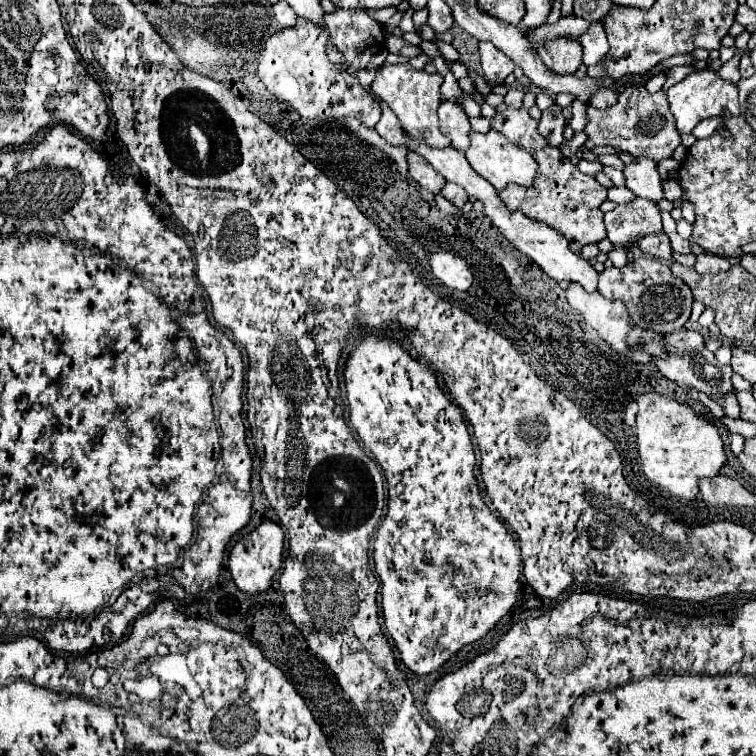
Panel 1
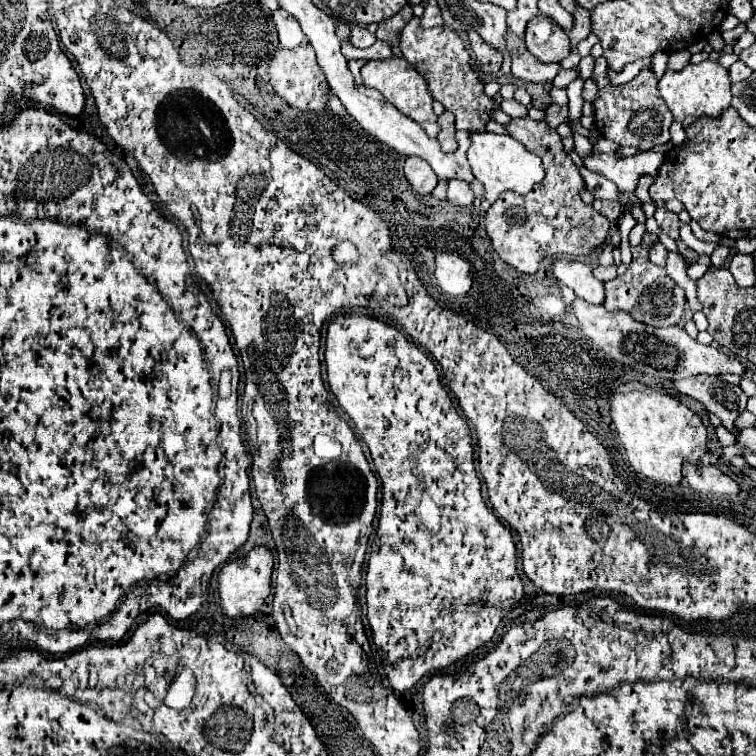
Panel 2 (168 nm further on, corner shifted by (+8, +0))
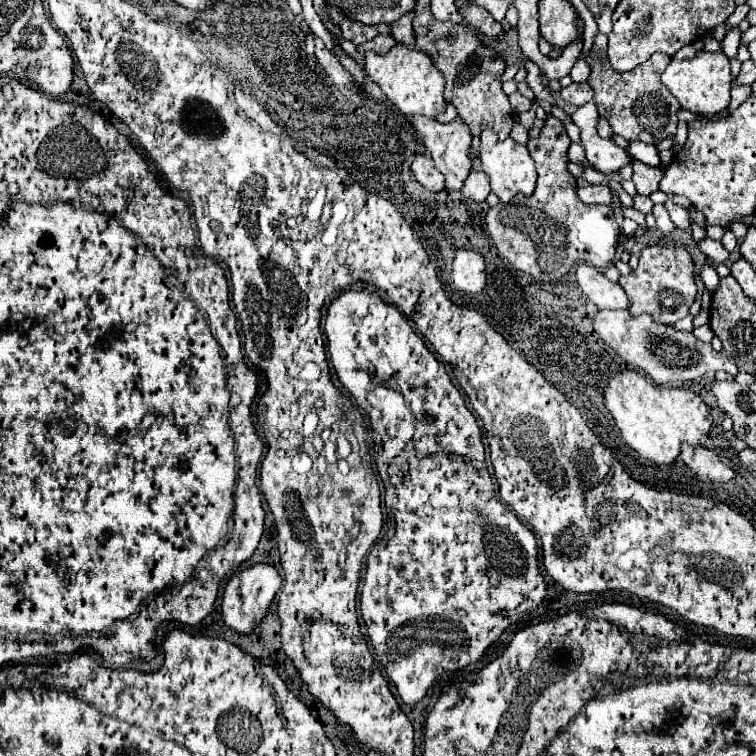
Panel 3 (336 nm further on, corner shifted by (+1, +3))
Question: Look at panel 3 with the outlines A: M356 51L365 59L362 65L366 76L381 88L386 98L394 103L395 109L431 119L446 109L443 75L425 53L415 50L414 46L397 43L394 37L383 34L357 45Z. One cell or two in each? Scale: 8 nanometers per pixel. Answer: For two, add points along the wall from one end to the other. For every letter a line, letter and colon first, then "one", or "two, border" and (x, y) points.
A: two, border (396, 42), (384, 53), (368, 50), (361, 55)

